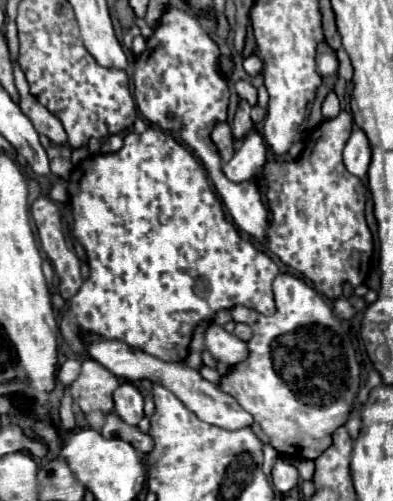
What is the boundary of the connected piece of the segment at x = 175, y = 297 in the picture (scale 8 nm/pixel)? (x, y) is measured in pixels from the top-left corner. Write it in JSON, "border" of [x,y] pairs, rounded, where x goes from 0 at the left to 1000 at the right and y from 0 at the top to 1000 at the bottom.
{"border":[[[379,251],[364,267],[333,263],[333,267],[318,271],[318,287],[313,287],[313,295],[303,303],[226,311],[196,335],[186,335],[186,343],[176,351],[176,399],[181,399],[186,435],[191,435],[186,467],[211,487],[216,503],[221,503],[226,535],[232,535],[232,551],[211,563],[201,583],[170,603],[170,619],[165,619],[160,639],[155,639],[155,667],[160,667],[160,675],[170,679],[170,687],[181,691],[186,703],[216,707],[211,683],[196,671],[196,663],[211,655],[211,659],[242,663],[242,667],[252,667],[262,675],[277,675],[277,679],[313,679],[328,691],[354,695],[354,699],[364,699],[364,703],[374,703],[374,707],[384,707],[394,715],[461,723],[461,719],[476,715],[476,695],[481,695],[481,683],[486,683],[486,671],[491,671],[491,655],[506,647],[506,639],[542,635],[557,619],[593,615],[603,607],[623,607],[628,615],[644,615],[644,619],[654,619],[664,627],[700,623],[690,563],[710,547],[705,527],[674,503],[654,499],[634,479],[618,479],[608,471],[603,455],[573,439],[562,403],[552,399],[552,391],[542,387],[542,379],[532,371],[527,343],[522,343],[517,327],[476,295],[466,295],[440,271],[410,263],[399,251]]]}

